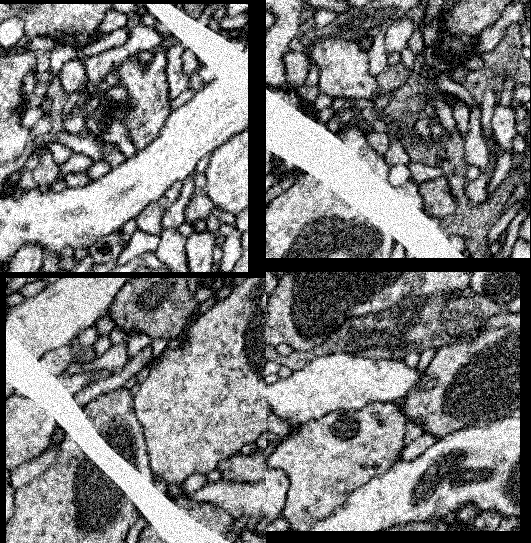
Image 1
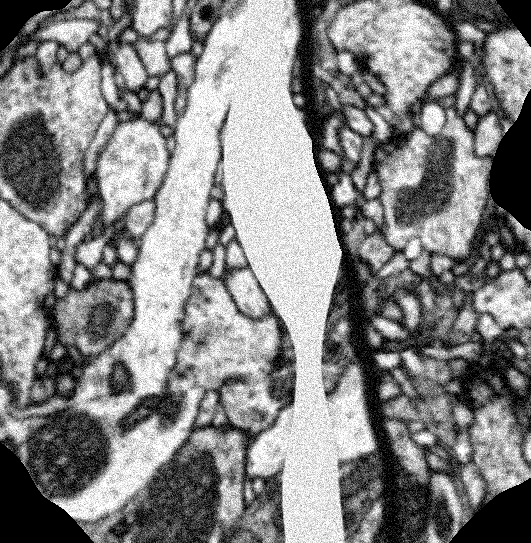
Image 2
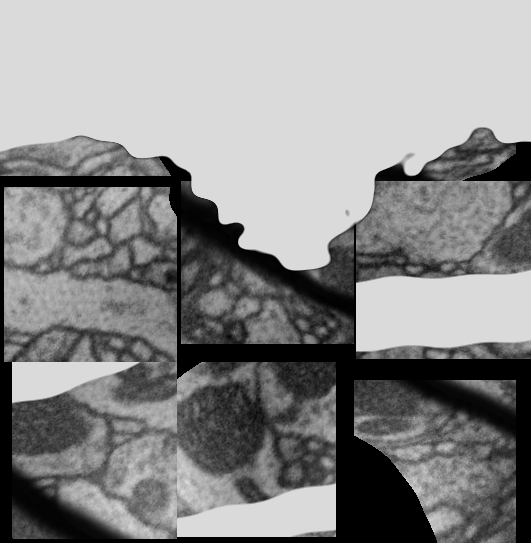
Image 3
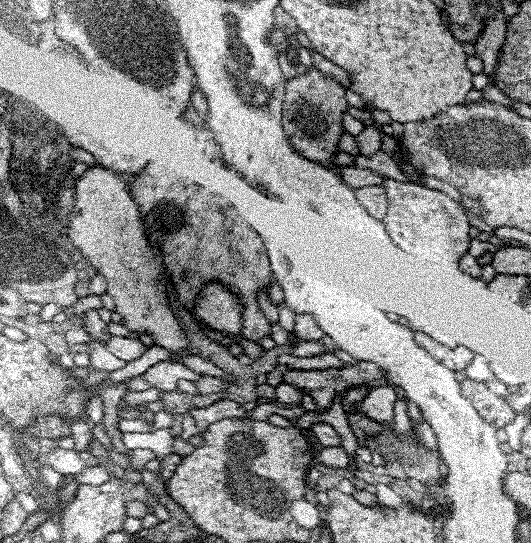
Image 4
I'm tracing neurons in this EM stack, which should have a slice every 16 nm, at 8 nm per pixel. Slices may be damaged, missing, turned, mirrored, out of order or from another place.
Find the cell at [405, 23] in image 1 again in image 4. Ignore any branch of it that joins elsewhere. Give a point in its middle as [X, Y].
[66, 460]

